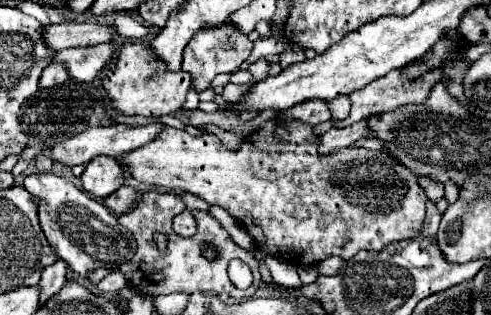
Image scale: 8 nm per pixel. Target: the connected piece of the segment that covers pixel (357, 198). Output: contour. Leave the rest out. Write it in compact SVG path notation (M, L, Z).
M271 118L235 152L225 148L215 134L205 132L201 136L191 136L185 130L163 126L149 144L129 152L123 162L127 162L131 176L139 182L191 192L209 204L225 208L251 234L261 252L287 260L293 266L315 266L331 256L349 260L359 250L379 252L393 242L419 236L425 220L427 196L417 176L407 166L387 152L377 152L367 158L367 148L343 148L331 154L319 154L317 138L315 126L311 124Z

